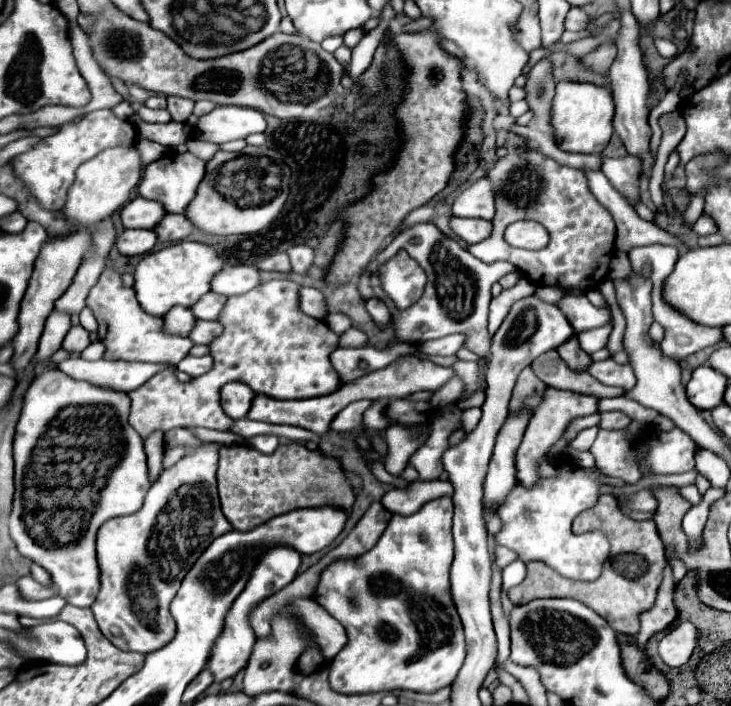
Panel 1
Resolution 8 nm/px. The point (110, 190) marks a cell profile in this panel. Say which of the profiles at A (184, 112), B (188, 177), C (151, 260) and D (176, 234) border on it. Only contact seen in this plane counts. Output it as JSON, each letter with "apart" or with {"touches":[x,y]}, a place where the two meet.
{"A":"apart","B":{"touches":[140,179]},"C":"apart","D":"apart"}

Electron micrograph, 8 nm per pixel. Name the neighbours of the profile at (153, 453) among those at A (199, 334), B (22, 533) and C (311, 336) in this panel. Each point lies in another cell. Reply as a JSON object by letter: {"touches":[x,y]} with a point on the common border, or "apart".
{"A":"apart","B":{"touches":[146,461]},"C":{"touches":[153,432]}}

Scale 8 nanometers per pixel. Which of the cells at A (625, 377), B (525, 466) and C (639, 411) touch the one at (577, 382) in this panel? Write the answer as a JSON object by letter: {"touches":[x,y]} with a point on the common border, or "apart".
{"A":{"touches":[602,383]},"B":{"touches":[572,390]},"C":{"touches":[611,397]}}

